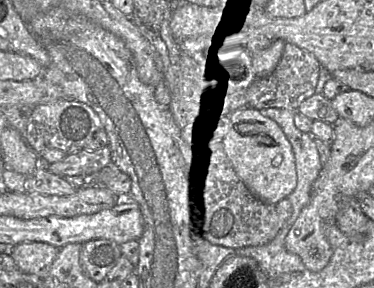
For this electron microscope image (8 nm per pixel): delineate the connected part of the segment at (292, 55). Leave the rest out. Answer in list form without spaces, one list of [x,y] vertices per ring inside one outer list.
[[[286,43],[282,57],[274,71],[251,82],[241,96],[241,106],[259,111],[268,108],[289,109],[297,112],[299,105],[315,93],[321,65],[317,58],[292,43]]]

